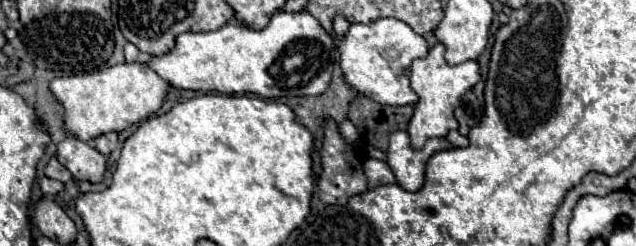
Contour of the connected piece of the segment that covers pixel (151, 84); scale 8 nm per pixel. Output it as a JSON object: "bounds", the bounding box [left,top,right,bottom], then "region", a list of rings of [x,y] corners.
{"bounds":[51,64,167,142],"region":[[[117,64],[83,74],[55,78],[51,94],[63,106],[63,128],[83,142],[91,142],[107,132],[121,132],[153,112],[157,112],[167,94],[167,82],[161,80],[147,64]]]}

